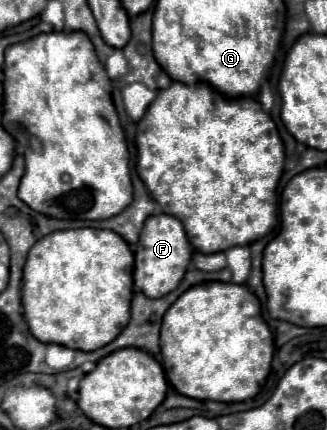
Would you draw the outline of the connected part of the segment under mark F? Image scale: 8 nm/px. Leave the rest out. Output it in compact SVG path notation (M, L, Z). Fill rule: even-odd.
M170 214L150 216L144 224L144 230L136 248L136 264L134 264L134 286L144 292L148 298L160 298L174 288L178 288L184 272L188 268L192 256L192 246L186 238L182 222Z

